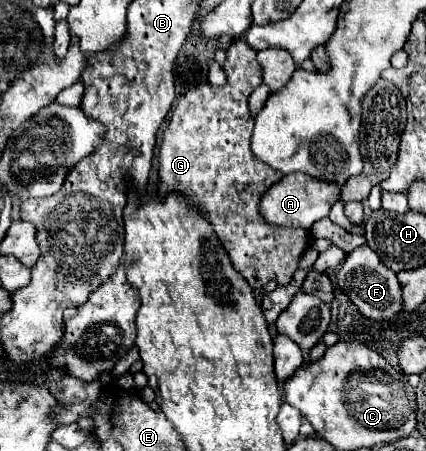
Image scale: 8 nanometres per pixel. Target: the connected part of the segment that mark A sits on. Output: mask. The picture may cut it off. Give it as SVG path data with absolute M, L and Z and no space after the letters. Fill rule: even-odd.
M302 172L286 174L280 182L276 182L272 188L268 188L260 202L262 218L274 226L300 226L310 228L316 220L326 218L332 204L340 198L340 188L334 184L330 186L324 180L306 176Z

